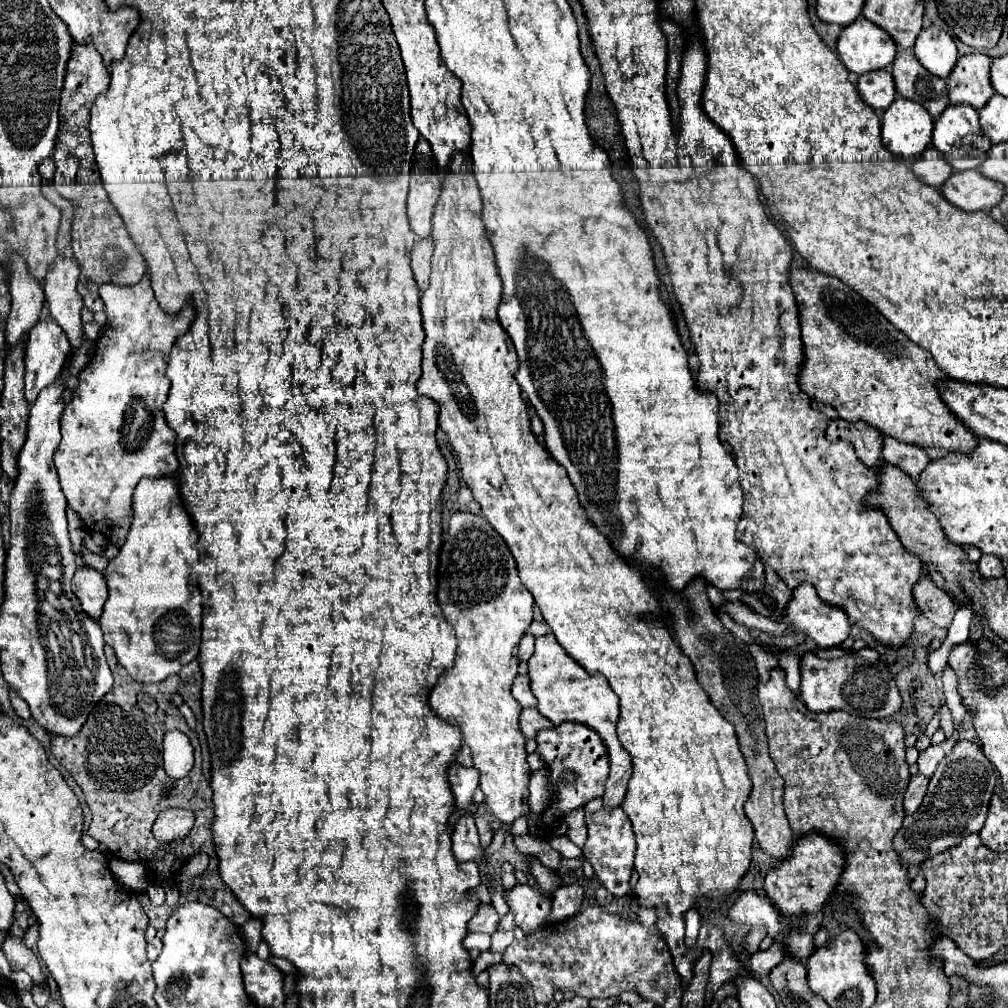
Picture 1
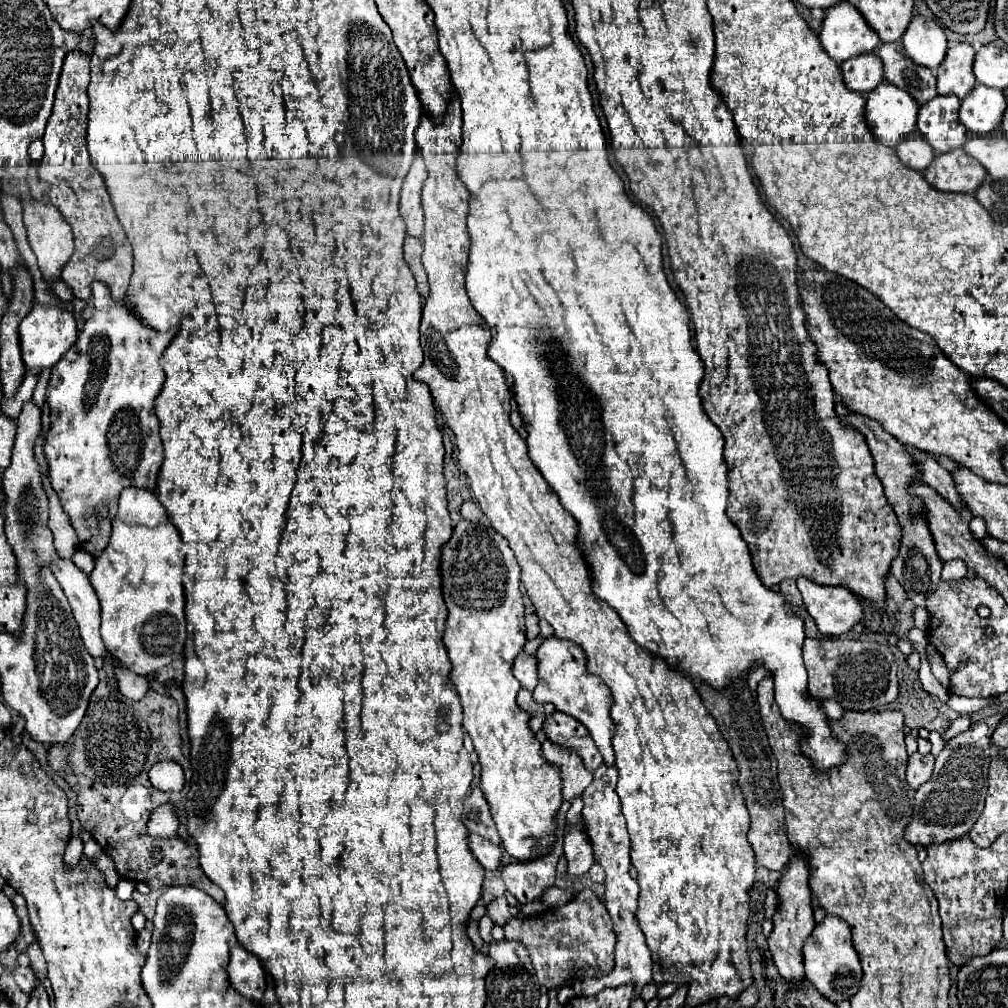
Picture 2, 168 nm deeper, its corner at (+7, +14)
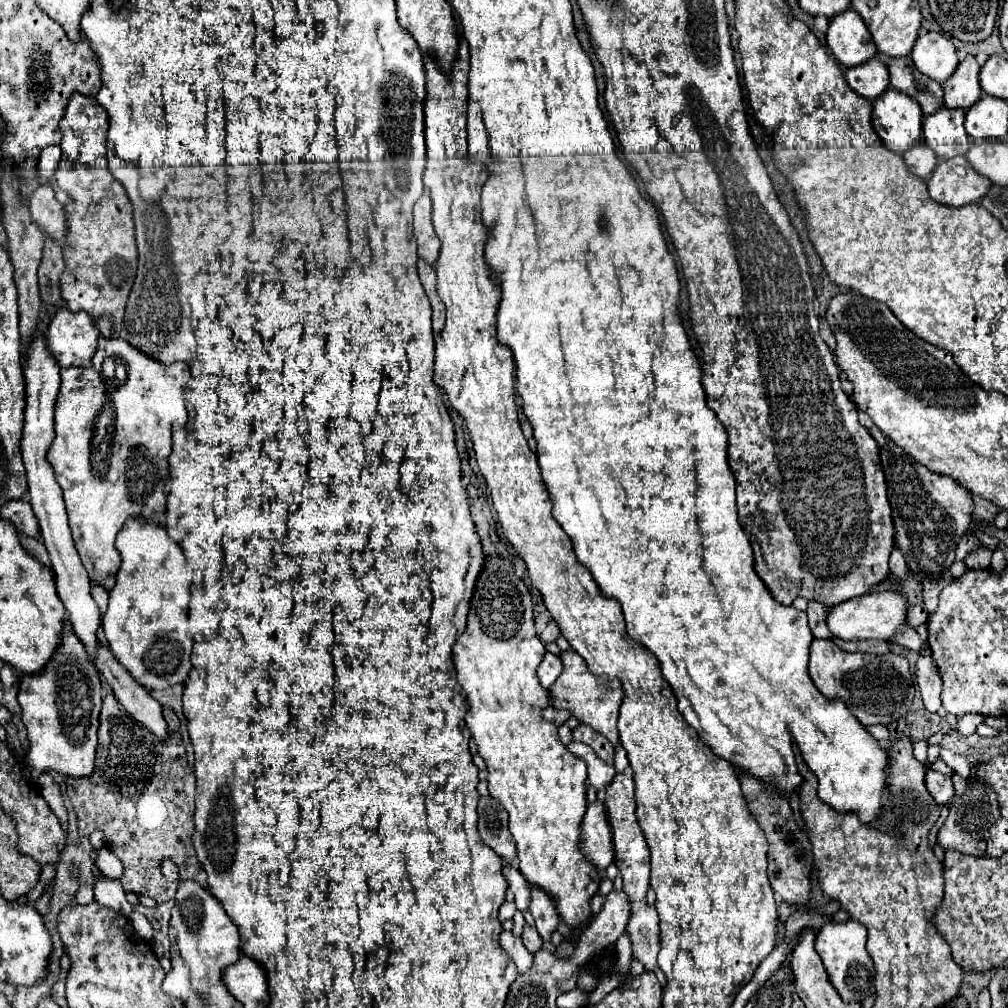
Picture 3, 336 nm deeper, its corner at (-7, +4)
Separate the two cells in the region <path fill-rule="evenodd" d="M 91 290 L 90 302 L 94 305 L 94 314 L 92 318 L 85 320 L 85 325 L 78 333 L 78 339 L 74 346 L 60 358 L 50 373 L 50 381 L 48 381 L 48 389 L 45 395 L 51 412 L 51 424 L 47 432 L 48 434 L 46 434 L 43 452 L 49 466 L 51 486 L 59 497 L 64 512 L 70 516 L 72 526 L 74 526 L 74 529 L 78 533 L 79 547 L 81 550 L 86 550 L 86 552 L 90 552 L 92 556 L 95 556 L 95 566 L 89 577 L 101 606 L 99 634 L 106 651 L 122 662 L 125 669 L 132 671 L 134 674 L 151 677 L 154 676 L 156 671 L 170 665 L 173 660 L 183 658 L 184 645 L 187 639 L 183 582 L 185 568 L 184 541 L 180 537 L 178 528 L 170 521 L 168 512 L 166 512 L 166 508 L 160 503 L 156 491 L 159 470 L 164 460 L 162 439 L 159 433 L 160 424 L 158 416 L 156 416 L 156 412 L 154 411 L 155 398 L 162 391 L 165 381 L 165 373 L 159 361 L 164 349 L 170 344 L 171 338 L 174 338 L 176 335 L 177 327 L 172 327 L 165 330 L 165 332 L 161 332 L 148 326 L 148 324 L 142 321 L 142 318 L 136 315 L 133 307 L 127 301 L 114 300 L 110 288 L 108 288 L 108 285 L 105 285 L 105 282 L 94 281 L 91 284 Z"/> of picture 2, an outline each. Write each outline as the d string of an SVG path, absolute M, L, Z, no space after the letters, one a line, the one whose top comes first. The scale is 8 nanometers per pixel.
M94 281L94 283L91 284L91 290L92 294L90 302L94 305L94 314L92 315L92 318L85 320L85 325L78 333L78 339L74 346L60 358L50 373L50 381L48 381L48 389L45 395L51 412L51 424L49 426L50 429L47 432L48 434L46 434L43 452L49 466L49 480L51 480L51 486L59 497L64 512L70 516L72 526L74 526L74 529L76 529L76 532L78 533L79 547L81 550L90 552L92 556L98 557L110 542L112 522L117 514L119 496L122 489L128 486L136 486L148 490L157 489L159 470L162 466L162 461L164 460L162 439L159 433L160 424L158 416L156 416L156 412L154 411L155 398L162 391L165 381L165 373L163 368L161 368L159 361L164 349L170 344L171 338L174 338L176 335L177 327L172 327L165 330L165 332L161 332L148 326L148 324L145 324L142 321L142 318L139 318L136 315L133 307L131 307L127 301L114 300L110 288L108 288L108 285L105 285L105 282Z
M128 486L122 489L112 535L105 550L95 557L90 582L101 606L100 636L107 653L134 674L151 677L173 660L183 658L187 639L184 597L185 546L156 490Z

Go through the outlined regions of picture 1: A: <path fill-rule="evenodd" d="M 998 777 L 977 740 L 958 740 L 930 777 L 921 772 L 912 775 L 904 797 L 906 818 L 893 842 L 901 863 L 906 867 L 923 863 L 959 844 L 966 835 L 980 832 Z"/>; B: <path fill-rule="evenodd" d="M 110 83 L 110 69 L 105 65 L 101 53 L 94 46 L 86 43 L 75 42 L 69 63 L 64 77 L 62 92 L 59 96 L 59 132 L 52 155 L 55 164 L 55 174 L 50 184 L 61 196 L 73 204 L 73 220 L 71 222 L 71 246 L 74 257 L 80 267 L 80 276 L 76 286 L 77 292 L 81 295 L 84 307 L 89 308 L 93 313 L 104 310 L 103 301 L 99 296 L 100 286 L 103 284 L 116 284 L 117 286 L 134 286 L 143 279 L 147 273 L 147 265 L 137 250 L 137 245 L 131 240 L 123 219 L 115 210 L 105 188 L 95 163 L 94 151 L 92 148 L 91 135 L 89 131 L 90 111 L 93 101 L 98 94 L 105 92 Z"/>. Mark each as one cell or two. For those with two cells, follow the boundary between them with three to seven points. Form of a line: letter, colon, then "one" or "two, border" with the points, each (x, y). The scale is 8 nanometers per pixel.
A: two, border (930, 777), (920, 805), (914, 812), (906, 815)
B: one

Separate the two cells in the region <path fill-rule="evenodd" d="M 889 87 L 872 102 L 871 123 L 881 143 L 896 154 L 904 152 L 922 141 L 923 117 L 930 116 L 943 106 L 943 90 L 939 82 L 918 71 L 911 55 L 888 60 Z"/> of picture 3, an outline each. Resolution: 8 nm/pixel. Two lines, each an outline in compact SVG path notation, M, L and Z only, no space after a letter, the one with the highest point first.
M911 55L888 60L889 87L904 92L920 104L923 117L930 116L943 106L943 90L939 82L918 71Z
M888 87L872 107L872 127L885 148L903 155L922 141L923 114L916 100Z

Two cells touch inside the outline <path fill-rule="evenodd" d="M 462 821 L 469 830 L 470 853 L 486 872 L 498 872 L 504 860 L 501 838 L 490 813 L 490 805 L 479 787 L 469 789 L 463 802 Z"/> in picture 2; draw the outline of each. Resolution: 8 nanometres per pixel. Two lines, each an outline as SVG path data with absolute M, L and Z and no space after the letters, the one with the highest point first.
M479 787L469 789L463 802L462 821L469 833L478 834L491 844L501 845L498 829L490 813L490 805Z
M468 833L470 853L485 868L486 872L498 872L504 860L504 852L501 845L491 844L478 834Z

